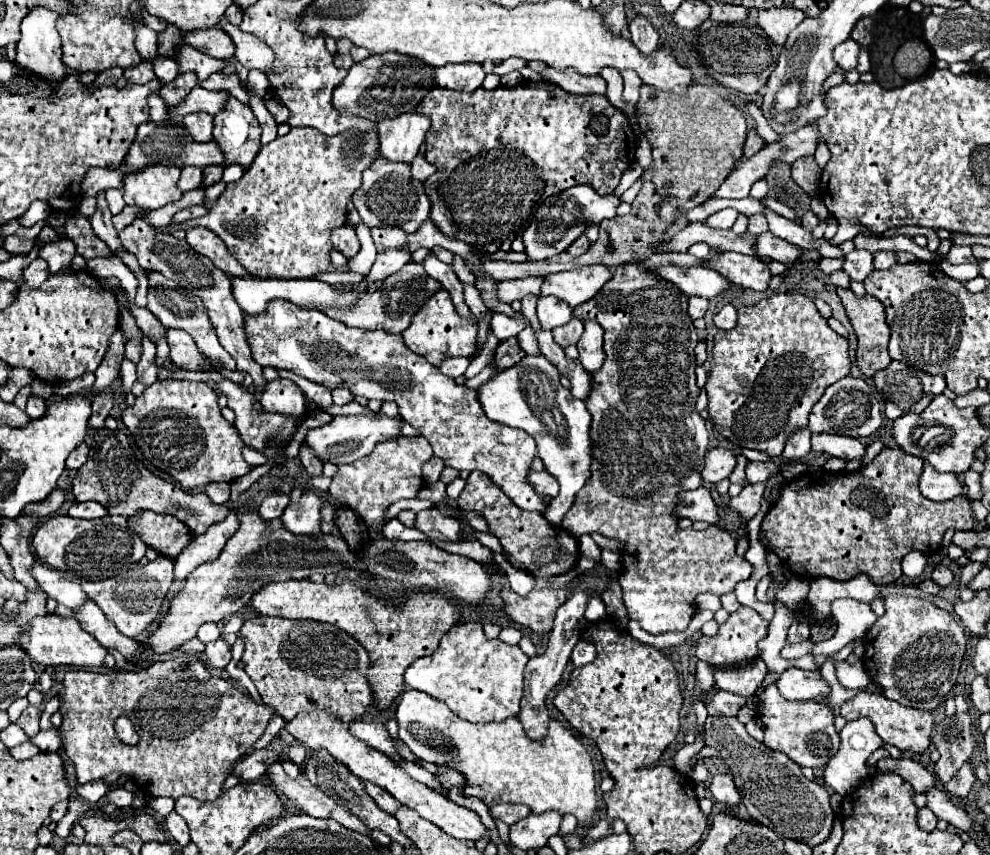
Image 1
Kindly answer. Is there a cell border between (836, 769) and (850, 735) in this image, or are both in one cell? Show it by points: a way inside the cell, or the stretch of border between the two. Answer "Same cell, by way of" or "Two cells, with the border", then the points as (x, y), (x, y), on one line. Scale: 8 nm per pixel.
Same cell, by way of (846, 750)

